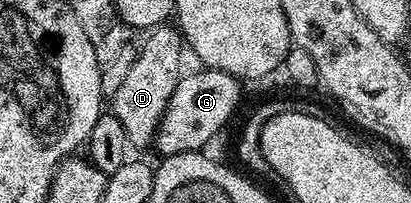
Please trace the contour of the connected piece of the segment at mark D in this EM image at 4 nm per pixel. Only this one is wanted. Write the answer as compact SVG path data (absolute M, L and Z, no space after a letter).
M161 25L149 35L152 36L145 41L144 48L121 77L110 107L111 114L122 121L122 129L126 129L126 137L133 148L144 147L147 143L149 146L155 140L170 97L174 97L174 89L182 78L180 54L186 51L186 44L175 26Z

